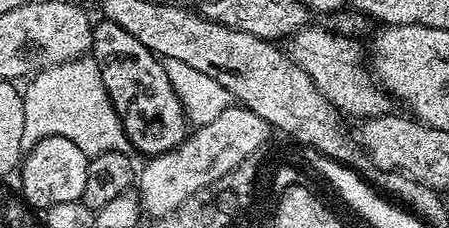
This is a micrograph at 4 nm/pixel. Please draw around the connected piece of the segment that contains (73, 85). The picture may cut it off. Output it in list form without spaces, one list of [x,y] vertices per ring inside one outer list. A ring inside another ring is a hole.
[[[83,58],[52,64],[43,67],[30,82],[22,92],[23,149],[29,150],[33,144],[49,136],[63,136],[68,142],[76,142],[88,158],[102,152],[126,152],[130,148],[130,140],[104,90],[97,60]]]

